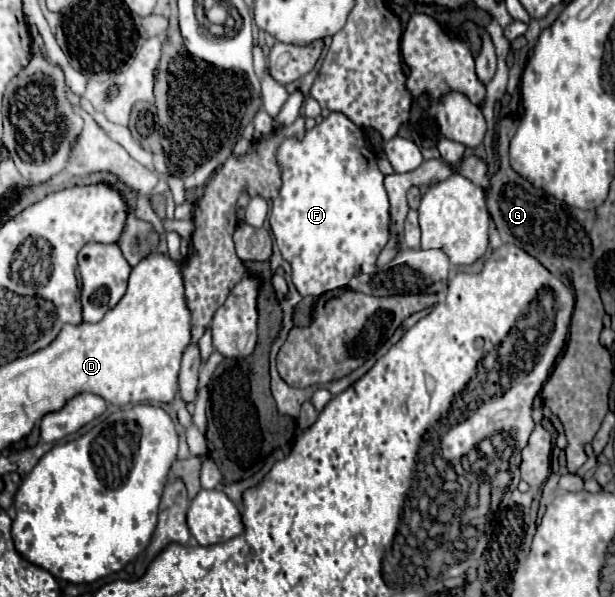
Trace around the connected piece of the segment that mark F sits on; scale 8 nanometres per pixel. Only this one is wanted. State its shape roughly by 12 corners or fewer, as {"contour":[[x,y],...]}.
{"contour":[[364,131],[280,145],[270,227],[300,295],[374,273],[390,239]]}

